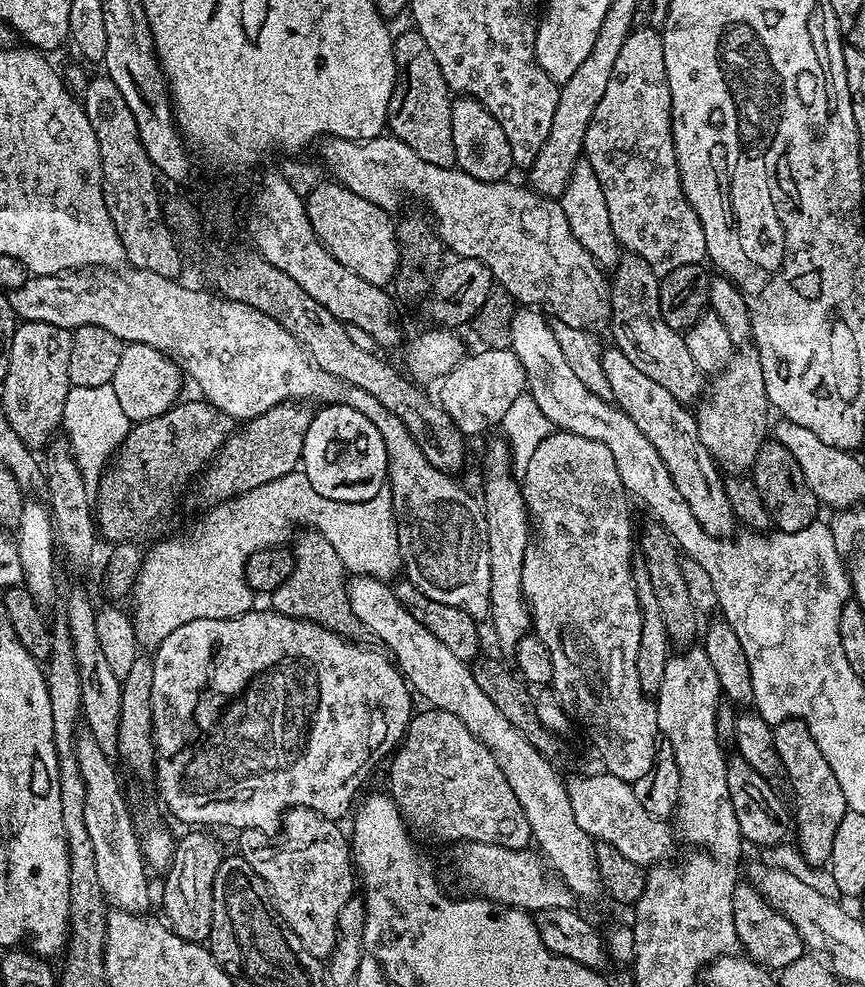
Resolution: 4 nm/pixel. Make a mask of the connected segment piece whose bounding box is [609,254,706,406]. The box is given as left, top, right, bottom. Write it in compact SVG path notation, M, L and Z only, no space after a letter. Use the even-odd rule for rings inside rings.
M631 254L621 255L620 261L610 272L609 304L612 307L610 327L612 326L613 334L620 339L617 341L622 354L626 354L626 358L630 358L630 362L634 362L634 366L638 366L642 374L646 374L646 378L654 378L658 386L666 386L666 390L670 390L674 398L678 398L681 404L688 406L701 399L706 388L706 380L703 380L705 377L702 371L690 356L683 335L666 326L666 318L662 318L660 281L661 277L645 260Z

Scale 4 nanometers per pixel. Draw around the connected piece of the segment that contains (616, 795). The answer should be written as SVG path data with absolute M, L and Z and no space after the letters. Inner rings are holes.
M607 774L567 777L566 783L570 810L574 810L578 826L582 826L593 841L614 846L618 854L626 854L630 862L641 866L655 865L667 857L664 855L672 848L673 829L668 829L661 817L642 810L642 802L634 798L631 784Z

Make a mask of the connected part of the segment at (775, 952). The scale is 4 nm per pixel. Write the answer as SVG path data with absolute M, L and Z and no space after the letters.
M737 883L734 890L734 928L741 949L757 964L769 970L789 967L800 956L805 955L806 945L798 930L770 903L755 883Z

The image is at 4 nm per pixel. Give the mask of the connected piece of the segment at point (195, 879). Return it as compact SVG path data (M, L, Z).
M188 830L184 837L177 839L172 853L170 873L172 877L164 884L164 916L169 928L183 940L207 941L212 921L212 887L214 874L222 859L214 845L208 841L202 830Z

